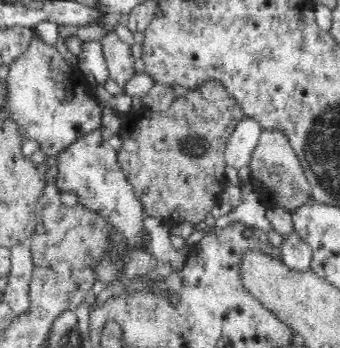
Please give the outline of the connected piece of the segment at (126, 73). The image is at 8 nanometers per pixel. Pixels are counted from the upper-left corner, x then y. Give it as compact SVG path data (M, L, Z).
M116 32L108 33L100 40L103 46L109 77L119 85L128 82L135 75L134 59L131 46L121 40Z

